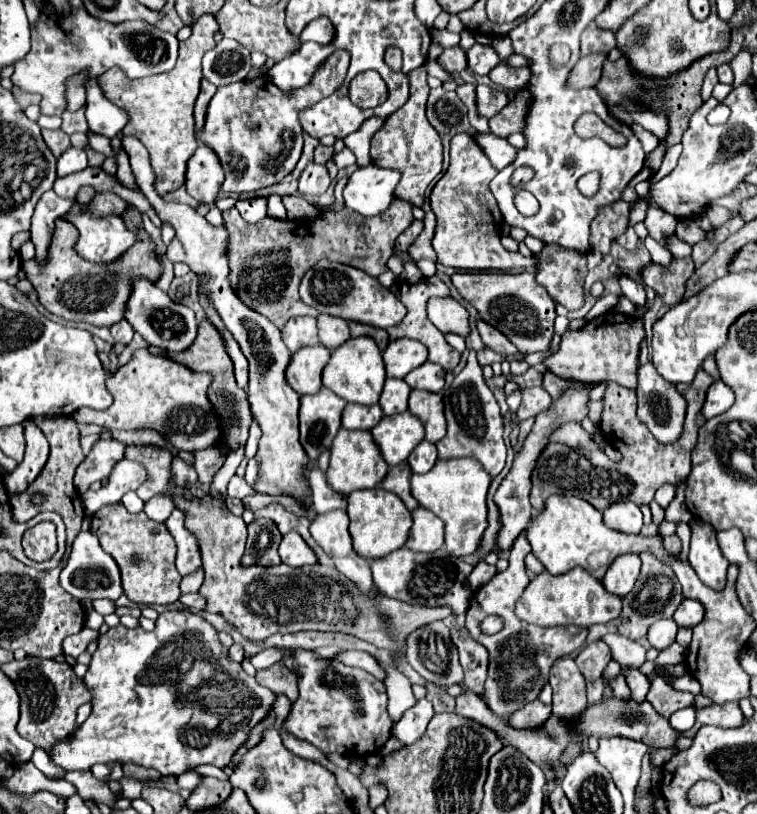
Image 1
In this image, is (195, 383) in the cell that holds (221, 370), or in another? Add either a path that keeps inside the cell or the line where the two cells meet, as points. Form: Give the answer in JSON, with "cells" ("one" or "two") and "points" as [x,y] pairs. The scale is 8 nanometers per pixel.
{"cells":"two","points":[[168,355],[174,362],[179,362],[194,372],[208,373],[213,376],[213,382],[208,388],[207,397],[219,416]]}

